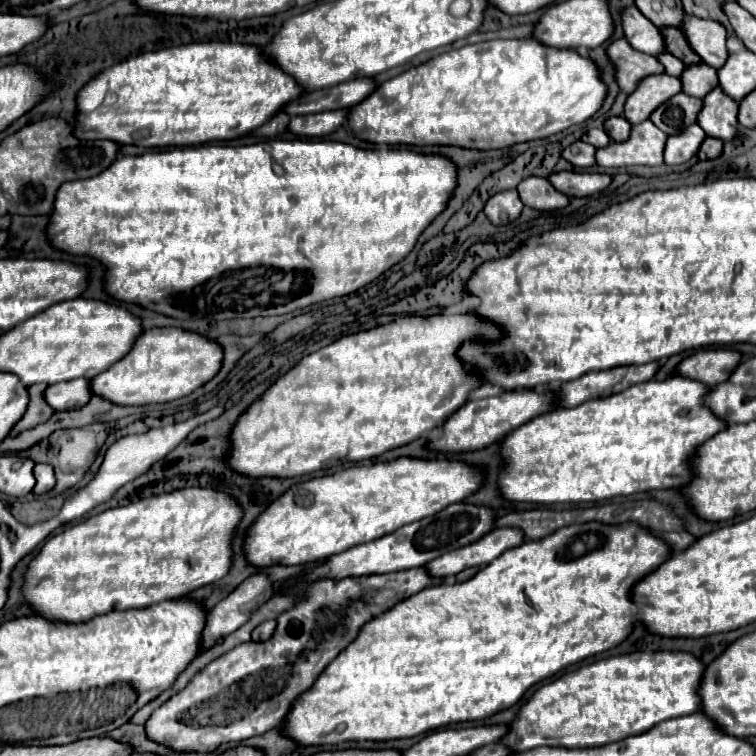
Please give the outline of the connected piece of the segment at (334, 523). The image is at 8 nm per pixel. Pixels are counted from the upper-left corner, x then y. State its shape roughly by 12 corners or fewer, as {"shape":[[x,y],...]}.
{"shape":[[400,457],[302,481],[250,525],[310,565],[464,501],[482,471]]}

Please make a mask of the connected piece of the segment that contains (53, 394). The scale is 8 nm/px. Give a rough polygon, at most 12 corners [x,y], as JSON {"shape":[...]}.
{"shape":[[88,379],[48,385],[44,401],[54,411],[90,401]]}

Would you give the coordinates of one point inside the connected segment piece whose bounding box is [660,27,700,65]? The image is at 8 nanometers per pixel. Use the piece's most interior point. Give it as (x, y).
(674, 41)

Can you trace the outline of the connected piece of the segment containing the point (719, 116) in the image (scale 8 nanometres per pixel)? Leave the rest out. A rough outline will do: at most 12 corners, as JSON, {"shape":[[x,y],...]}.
{"shape":[[714,87],[696,123],[722,141],[738,129],[736,101]]}

